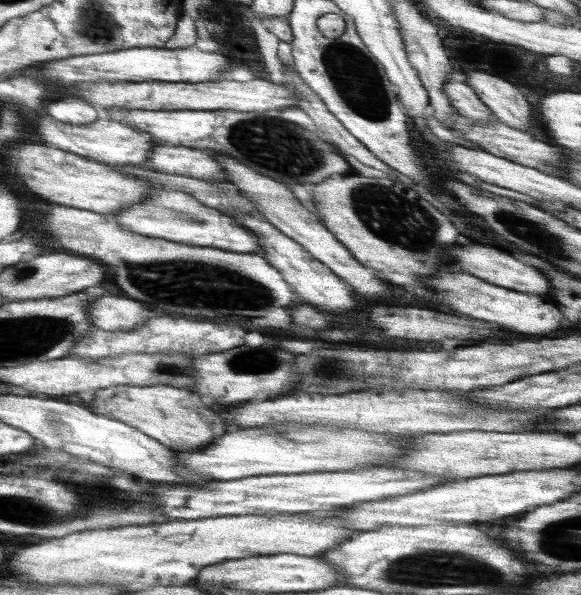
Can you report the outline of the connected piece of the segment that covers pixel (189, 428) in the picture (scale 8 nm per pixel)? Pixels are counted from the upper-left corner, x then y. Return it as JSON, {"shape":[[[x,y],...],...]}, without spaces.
{"shape":[[[119,384],[109,388],[99,388],[89,408],[99,415],[119,420],[133,428],[147,433],[161,444],[173,450],[197,450],[214,443],[215,438],[225,434],[225,422],[219,414],[201,404],[199,394],[187,387],[174,387],[166,384],[131,385]]]}

